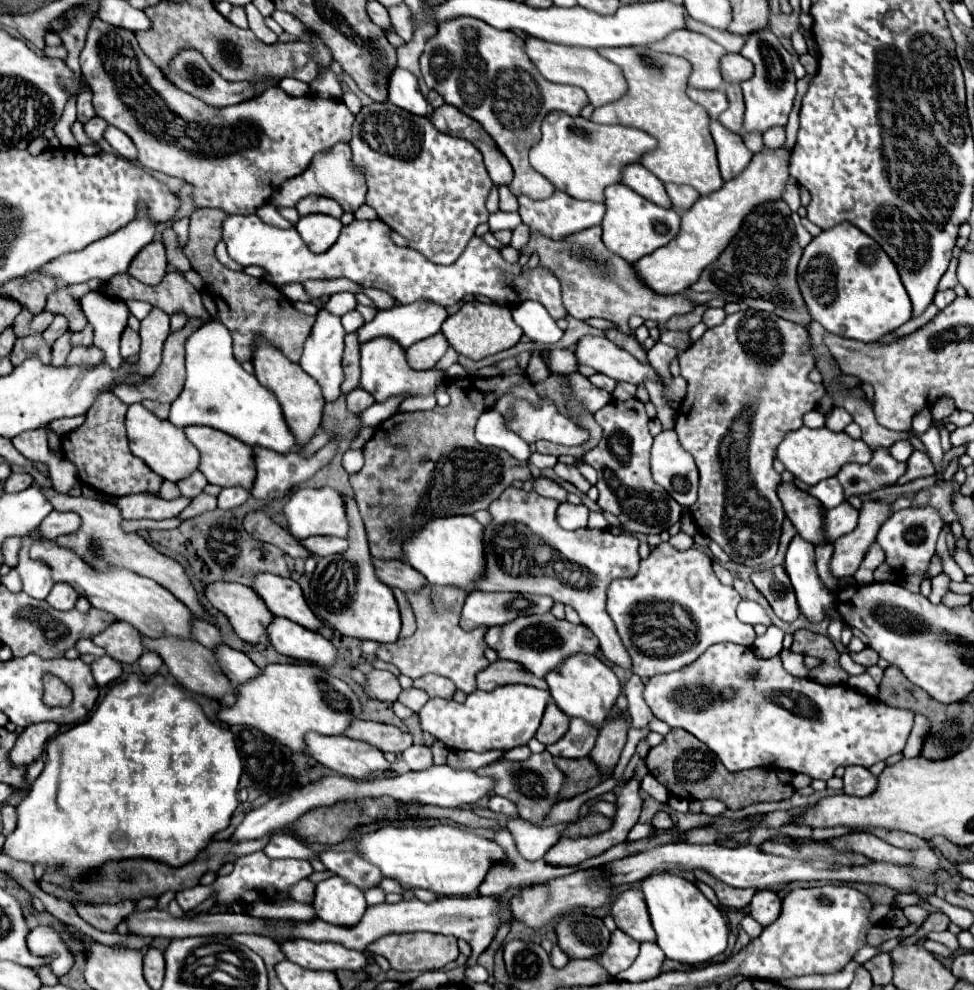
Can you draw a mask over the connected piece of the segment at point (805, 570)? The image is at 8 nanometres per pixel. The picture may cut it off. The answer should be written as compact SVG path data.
M796 535L786 553L786 571L796 591L800 613L810 623L820 623L834 603L832 593L824 587L814 565L814 545Z

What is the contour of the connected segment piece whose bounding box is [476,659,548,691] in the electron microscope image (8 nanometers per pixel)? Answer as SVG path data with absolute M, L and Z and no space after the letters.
M502 659L490 663L484 671L480 671L476 675L476 681L478 681L478 689L482 689L482 691L492 691L492 689L496 689L500 685L508 685L508 683L524 683L524 685L532 685L538 689L548 689L544 679L534 677L520 663L502 661Z

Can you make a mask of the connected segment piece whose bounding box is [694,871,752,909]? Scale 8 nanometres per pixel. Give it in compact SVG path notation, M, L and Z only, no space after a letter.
M694 871L696 879L708 883L716 895L718 895L718 901L724 905L724 907L730 907L730 909L744 909L748 903L750 903L750 897L752 893L746 891L746 889L732 889L728 887L726 883L720 883L720 879L712 879L712 875L704 875L702 871Z

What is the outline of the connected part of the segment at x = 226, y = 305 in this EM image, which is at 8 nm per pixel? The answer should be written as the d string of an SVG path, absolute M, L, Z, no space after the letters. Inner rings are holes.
M198 209L190 217L190 239L184 247L184 255L190 259L192 269L200 273L206 291L216 301L216 321L224 323L234 339L234 359L238 363L250 361L254 339L256 335L262 335L274 347L278 347L290 361L298 363L302 355L302 345L310 335L316 315L304 315L302 311L296 311L296 307L292 307L292 301L288 301L272 283L250 277L240 271L232 271L214 257L214 247L222 239L222 223L226 217L228 213L220 209Z

